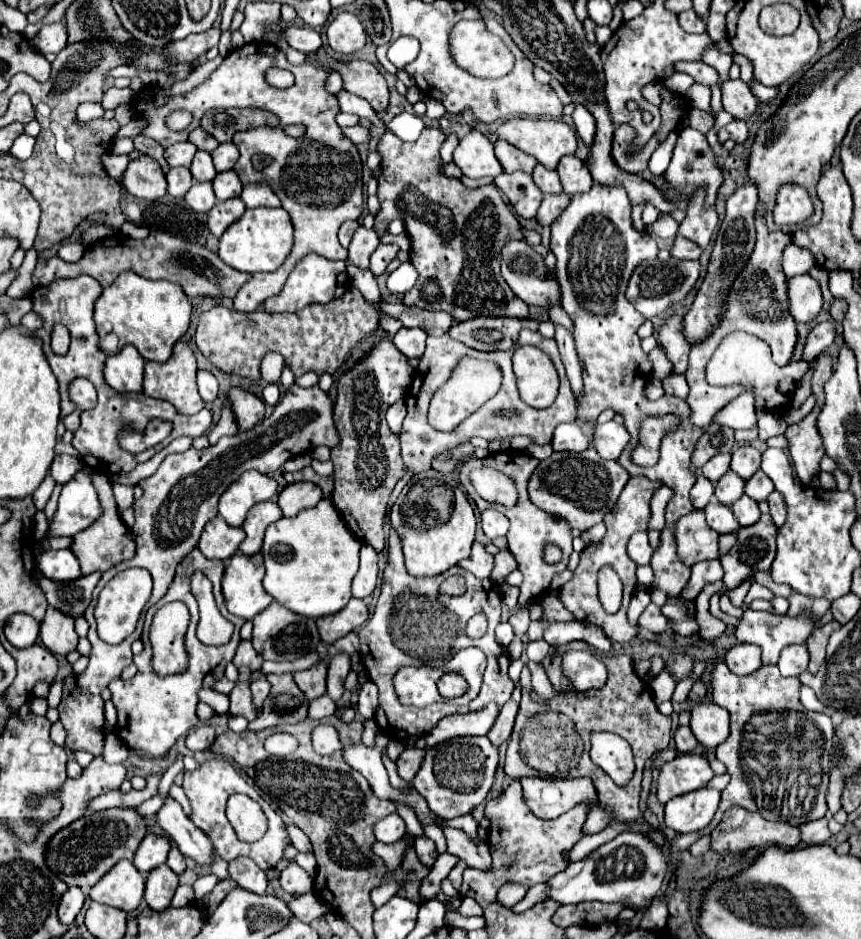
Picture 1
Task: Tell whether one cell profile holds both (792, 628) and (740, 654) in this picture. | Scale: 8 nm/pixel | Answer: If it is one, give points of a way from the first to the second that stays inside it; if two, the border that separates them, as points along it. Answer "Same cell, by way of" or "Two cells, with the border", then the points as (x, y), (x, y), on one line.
Two cells, with the border (741, 642), (755, 644), (762, 649), (762, 666)

